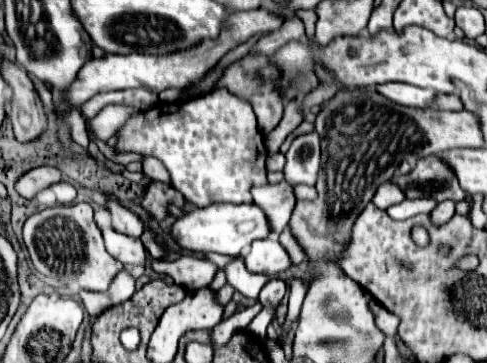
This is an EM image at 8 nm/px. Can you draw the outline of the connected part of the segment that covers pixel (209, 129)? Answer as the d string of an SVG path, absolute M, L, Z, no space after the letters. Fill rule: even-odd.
M223 88L183 102L161 102L151 110L133 116L117 136L119 150L139 152L161 160L169 170L171 186L197 208L215 202L249 204L253 202L249 194L251 186L267 184L267 150L253 108L249 102L243 102Z

